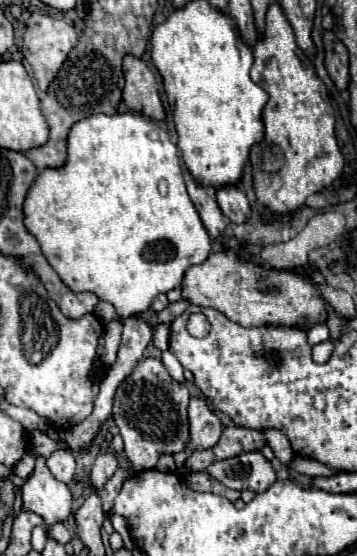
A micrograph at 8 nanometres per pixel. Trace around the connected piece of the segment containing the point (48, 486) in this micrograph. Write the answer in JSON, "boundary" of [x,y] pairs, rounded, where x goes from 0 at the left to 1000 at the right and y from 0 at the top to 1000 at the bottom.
{"boundary":[[[101,817],[101,842],[62,874],[62,899],[67,917],[112,924],[129,946],[202,928],[202,881],[146,856],[118,817]]]}

